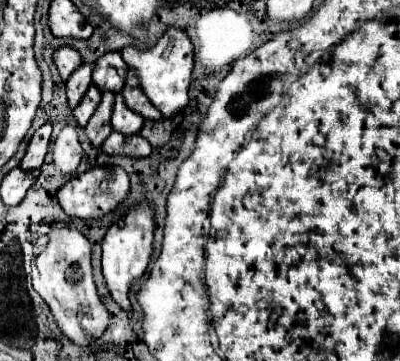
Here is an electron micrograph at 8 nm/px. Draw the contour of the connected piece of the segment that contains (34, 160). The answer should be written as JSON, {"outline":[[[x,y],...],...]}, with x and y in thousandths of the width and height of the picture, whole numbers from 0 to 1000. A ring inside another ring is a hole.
{"outline":[[[113,341],[108,352],[98,352],[73,402],[68,402],[68,424],[63,435],[53,440],[53,468],[58,474],[83,474],[83,468],[98,468],[113,446],[113,429],[118,429],[118,407],[123,407],[123,380],[128,380],[128,346]]]}

